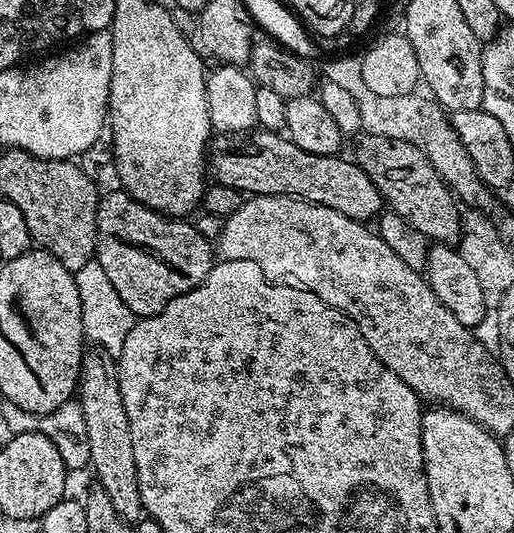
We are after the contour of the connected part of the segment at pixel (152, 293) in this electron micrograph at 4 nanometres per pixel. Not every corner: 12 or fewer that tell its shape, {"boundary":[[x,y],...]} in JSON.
{"boundary":[[124,190],[97,201],[95,258],[134,317],[207,278],[196,223]]}

